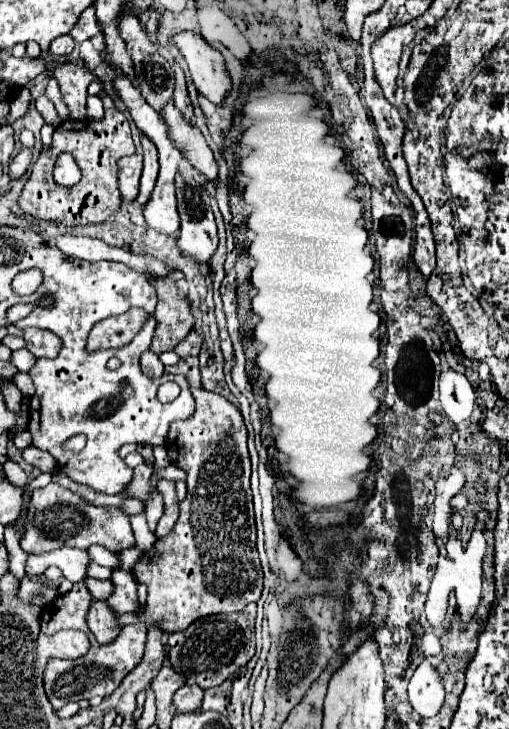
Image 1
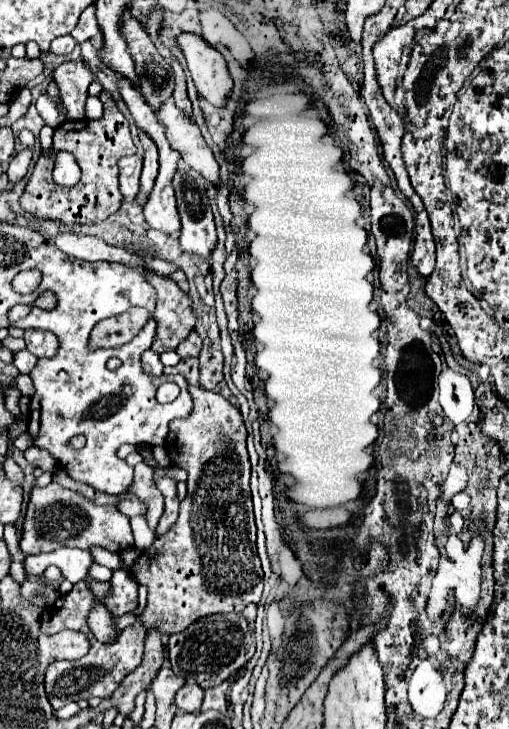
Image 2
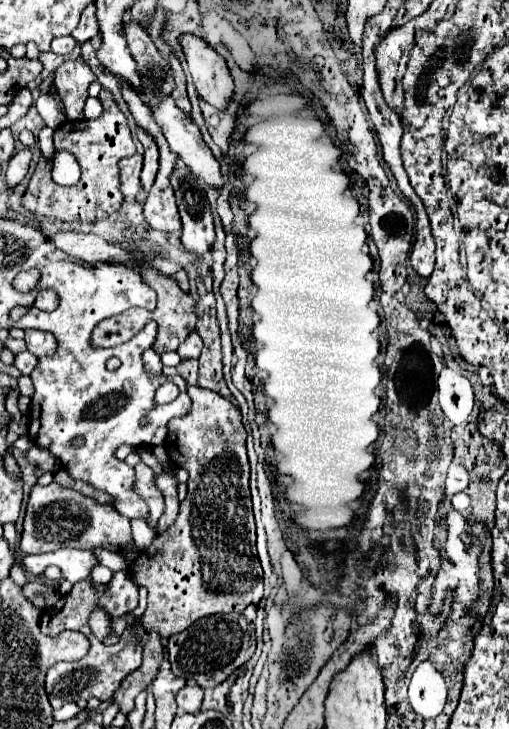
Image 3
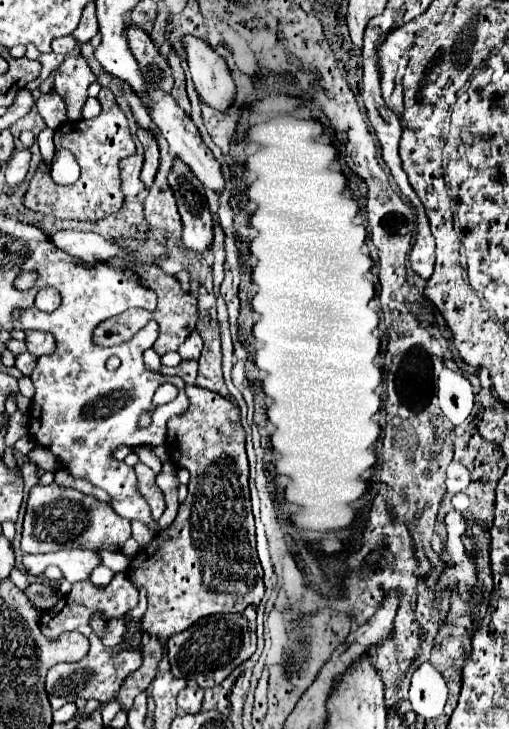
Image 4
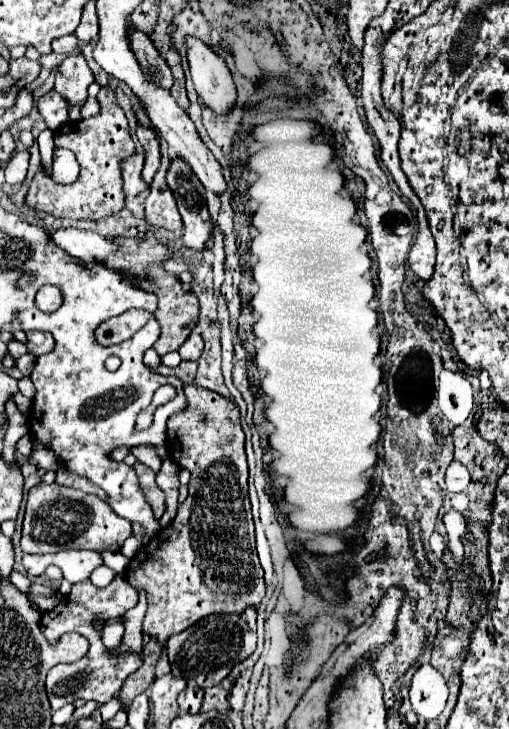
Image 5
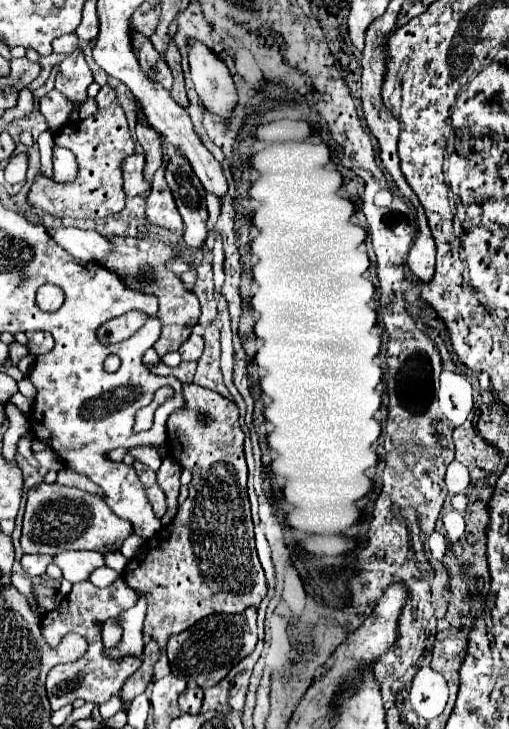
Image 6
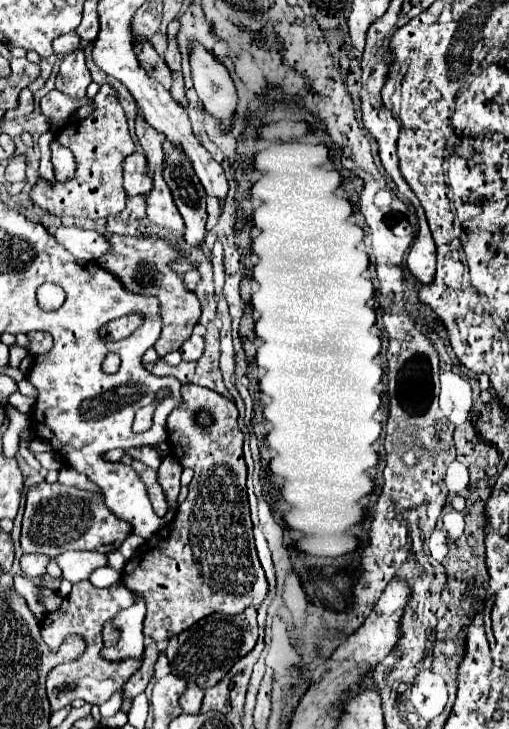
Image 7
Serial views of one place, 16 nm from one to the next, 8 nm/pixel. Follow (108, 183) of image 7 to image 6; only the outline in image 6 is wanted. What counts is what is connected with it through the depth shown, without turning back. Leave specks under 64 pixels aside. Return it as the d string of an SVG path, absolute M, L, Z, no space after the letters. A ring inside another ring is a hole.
M102 86L95 97L98 114L86 120L68 122L54 134L58 146L70 148L80 166L74 184L54 184L44 174L38 174L28 192L28 204L44 210L56 218L90 218L100 220L106 214L116 214L124 208L122 170L120 164L126 156L134 154L134 142L128 130L124 110L116 102L116 92L110 86Z

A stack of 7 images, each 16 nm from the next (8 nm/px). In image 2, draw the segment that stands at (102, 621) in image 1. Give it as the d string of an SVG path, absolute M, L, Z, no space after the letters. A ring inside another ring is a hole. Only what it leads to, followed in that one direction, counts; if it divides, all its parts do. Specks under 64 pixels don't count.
M100 602L94 604L94 608L88 614L88 628L96 636L98 642L108 642L116 638L116 616Z

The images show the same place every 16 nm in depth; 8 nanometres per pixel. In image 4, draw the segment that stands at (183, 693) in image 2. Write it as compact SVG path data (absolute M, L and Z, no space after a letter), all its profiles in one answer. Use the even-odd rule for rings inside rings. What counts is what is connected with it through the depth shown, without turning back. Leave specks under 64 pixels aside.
M188 682L186 688L178 694L178 708L182 712L200 712L200 706L202 706L202 696L204 696L204 690L194 684L194 682Z

